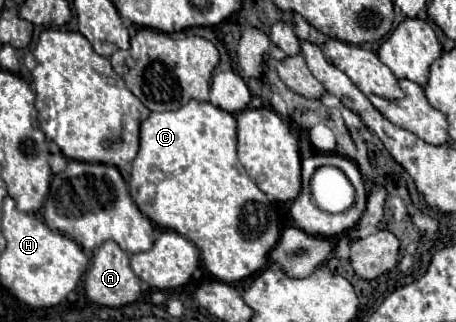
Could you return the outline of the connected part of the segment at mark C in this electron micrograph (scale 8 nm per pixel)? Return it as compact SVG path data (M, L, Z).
M189 100L185 106L181 106L175 112L151 112L147 120L141 122L141 146L139 146L139 154L133 160L133 170L131 170L131 180L129 180L129 192L135 200L135 204L139 206L139 210L157 226L173 230L185 238L189 238L201 252L203 264L205 268L221 282L233 284L239 282L243 278L249 278L253 274L257 274L259 270L263 270L269 262L269 250L273 250L273 246L277 244L277 238L281 234L279 230L279 214L275 204L267 198L267 194L263 194L257 184L245 174L245 168L241 166L239 158L237 158L237 122L235 116L229 112L223 112L221 108L213 106L211 102L197 102L197 100Z

